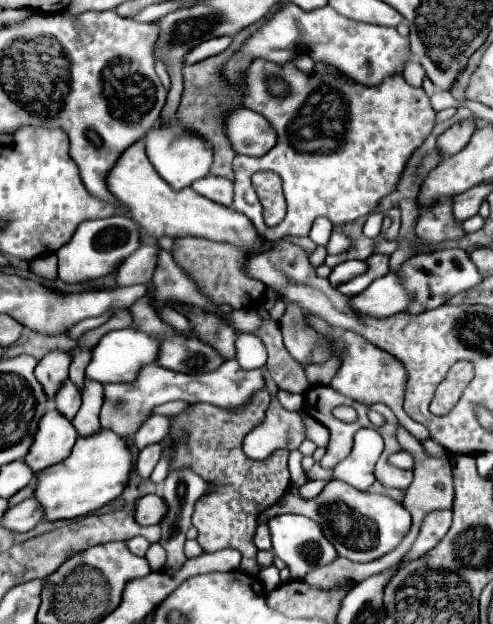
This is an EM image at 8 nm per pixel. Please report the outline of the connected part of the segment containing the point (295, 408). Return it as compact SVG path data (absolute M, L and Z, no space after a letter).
M280 390L278 400L286 410L292 410L292 412L300 412L302 406L304 406L304 396L302 394L292 394L292 392Z

